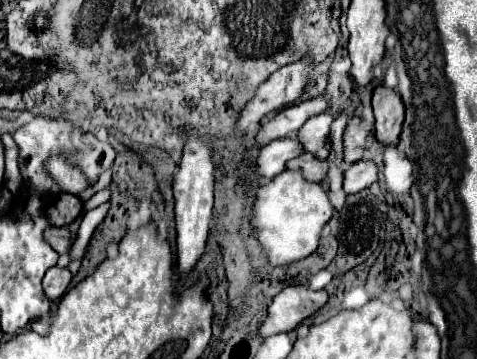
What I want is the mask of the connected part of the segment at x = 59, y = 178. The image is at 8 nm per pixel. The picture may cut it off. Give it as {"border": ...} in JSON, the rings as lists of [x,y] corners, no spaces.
{"border":[[[64,157],[48,159],[46,161],[46,171],[54,177],[54,181],[58,183],[58,187],[64,193],[78,195],[80,191],[84,191],[88,187],[88,181],[84,179],[84,173],[76,165],[70,165]]]}

